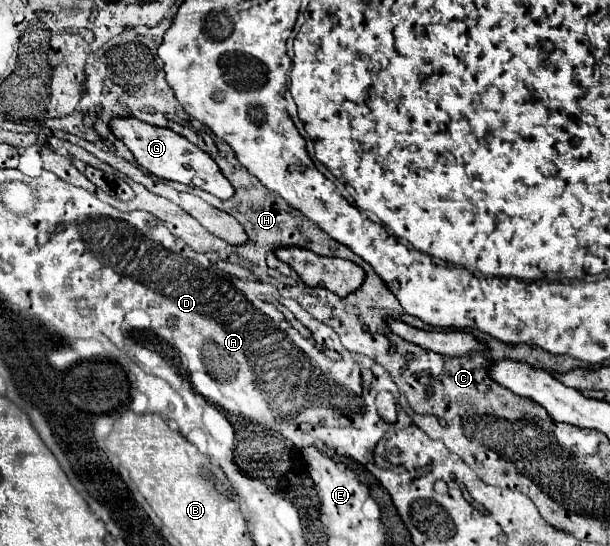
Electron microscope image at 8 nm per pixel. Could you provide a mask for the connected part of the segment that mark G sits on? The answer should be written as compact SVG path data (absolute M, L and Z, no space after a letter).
M116 118L110 122L110 128L116 134L116 138L120 138L128 146L128 150L134 154L140 168L144 168L146 172L150 172L158 178L176 180L180 184L202 188L202 190L206 190L222 200L228 200L230 196L234 196L232 184L220 172L216 162L206 152L202 152L196 144L188 142L186 138L176 134L174 130L152 126L152 124L140 122L138 118Z

